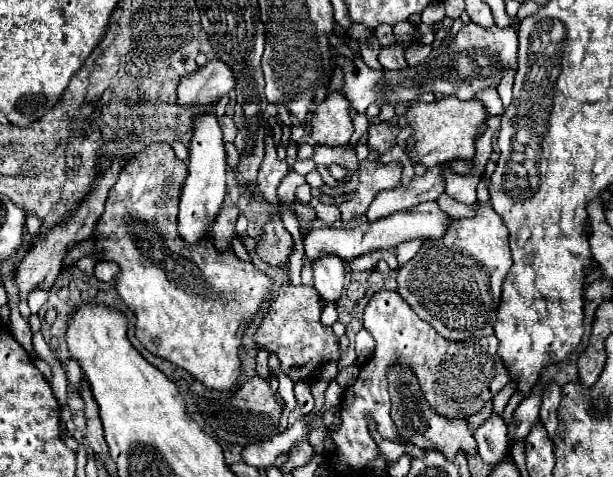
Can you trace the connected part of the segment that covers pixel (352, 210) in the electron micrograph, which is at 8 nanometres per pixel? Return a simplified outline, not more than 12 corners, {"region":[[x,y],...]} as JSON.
{"region":[[362,161],[342,219],[364,215],[378,191],[400,185],[400,163]]}

